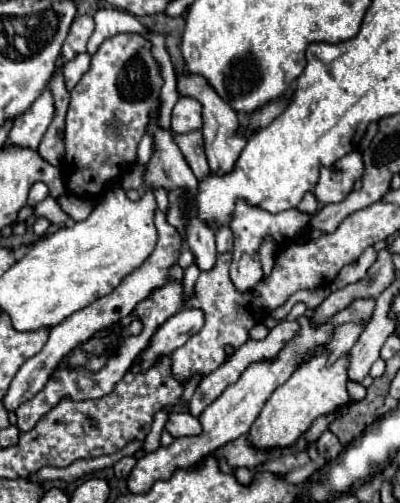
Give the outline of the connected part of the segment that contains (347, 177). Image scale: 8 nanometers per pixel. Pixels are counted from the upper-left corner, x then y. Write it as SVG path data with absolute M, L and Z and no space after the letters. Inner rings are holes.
M352 151L344 155L332 167L320 169L320 179L314 187L314 195L320 203L338 203L354 187L354 181L362 177L362 155Z

